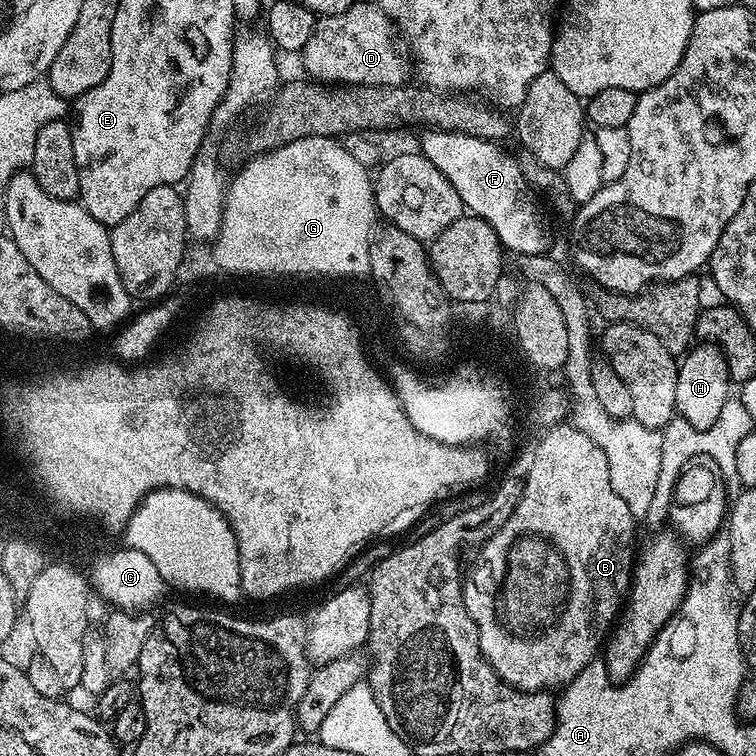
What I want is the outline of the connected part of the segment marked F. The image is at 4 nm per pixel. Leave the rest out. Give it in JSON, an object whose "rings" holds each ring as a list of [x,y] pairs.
{"rings":[[[428,130],[418,145],[419,151],[458,190],[465,209],[471,215],[482,218],[498,234],[500,247],[517,257],[543,256],[548,248],[548,224],[540,213],[537,193],[522,174],[520,161],[514,155],[503,152],[495,140],[474,138],[470,134],[457,132],[438,132]]]}

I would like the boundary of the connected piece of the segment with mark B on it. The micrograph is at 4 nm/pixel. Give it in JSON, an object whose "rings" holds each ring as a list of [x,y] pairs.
{"rings":[[[553,426],[543,433],[544,437],[536,448],[536,461],[529,466],[528,477],[523,477],[524,489],[520,495],[520,501],[516,503],[506,522],[502,522],[500,529],[479,545],[477,552],[480,553],[473,558],[472,569],[469,572],[467,569],[462,576],[464,605],[470,618],[474,618],[481,654],[502,680],[512,688],[520,688],[524,692],[563,689],[564,685],[569,684],[591,660],[597,659],[606,637],[617,623],[628,599],[628,589],[632,586],[634,557],[638,552],[638,544],[636,548],[638,522],[630,514],[630,506],[626,506],[626,502],[622,502],[622,497],[614,494],[614,486],[610,486],[610,466],[606,466],[606,454],[602,454],[600,447],[590,442],[590,438],[582,434],[582,430],[574,426],[564,427]]]}

